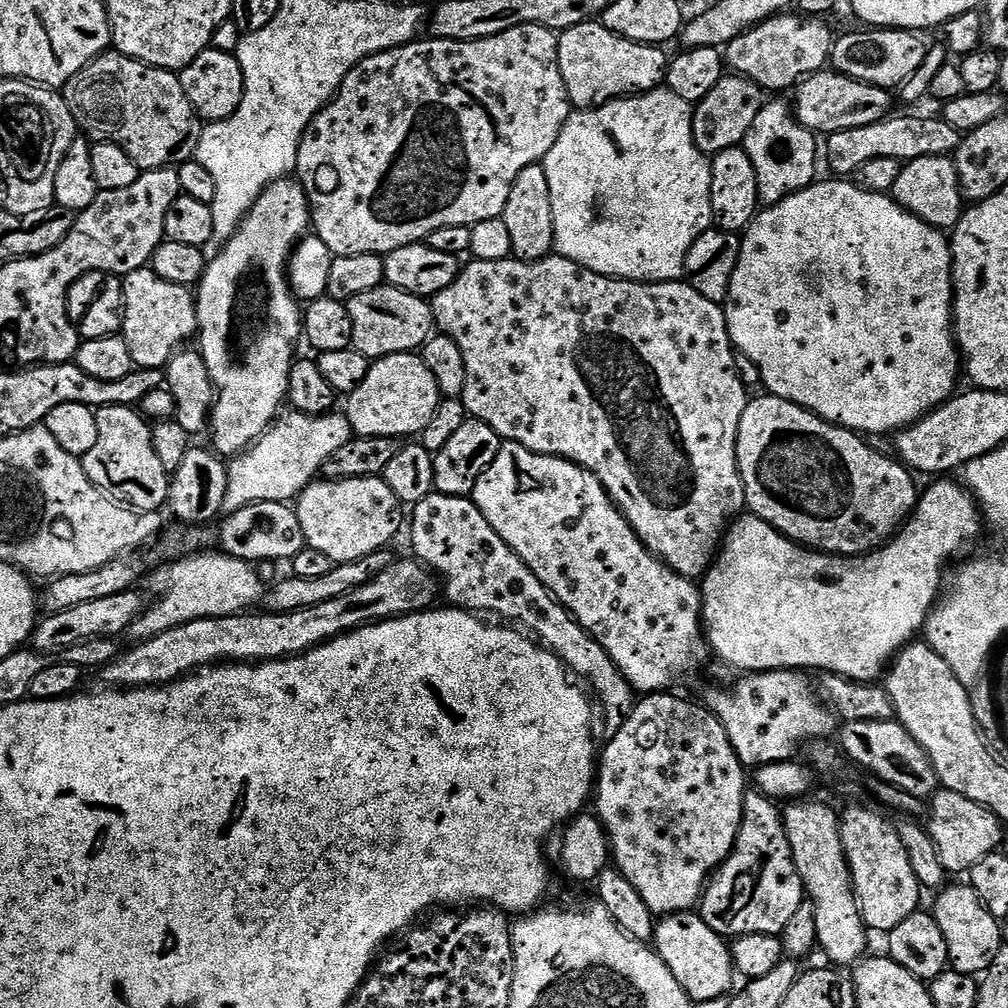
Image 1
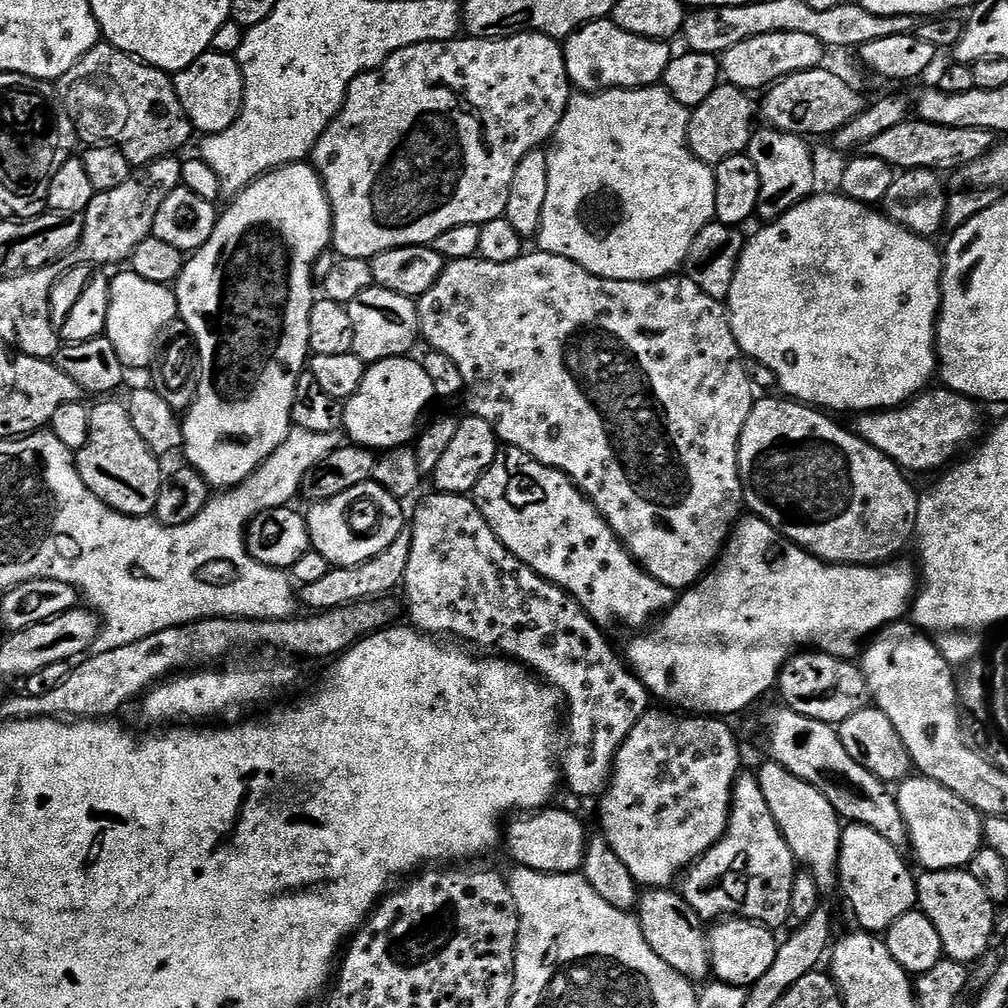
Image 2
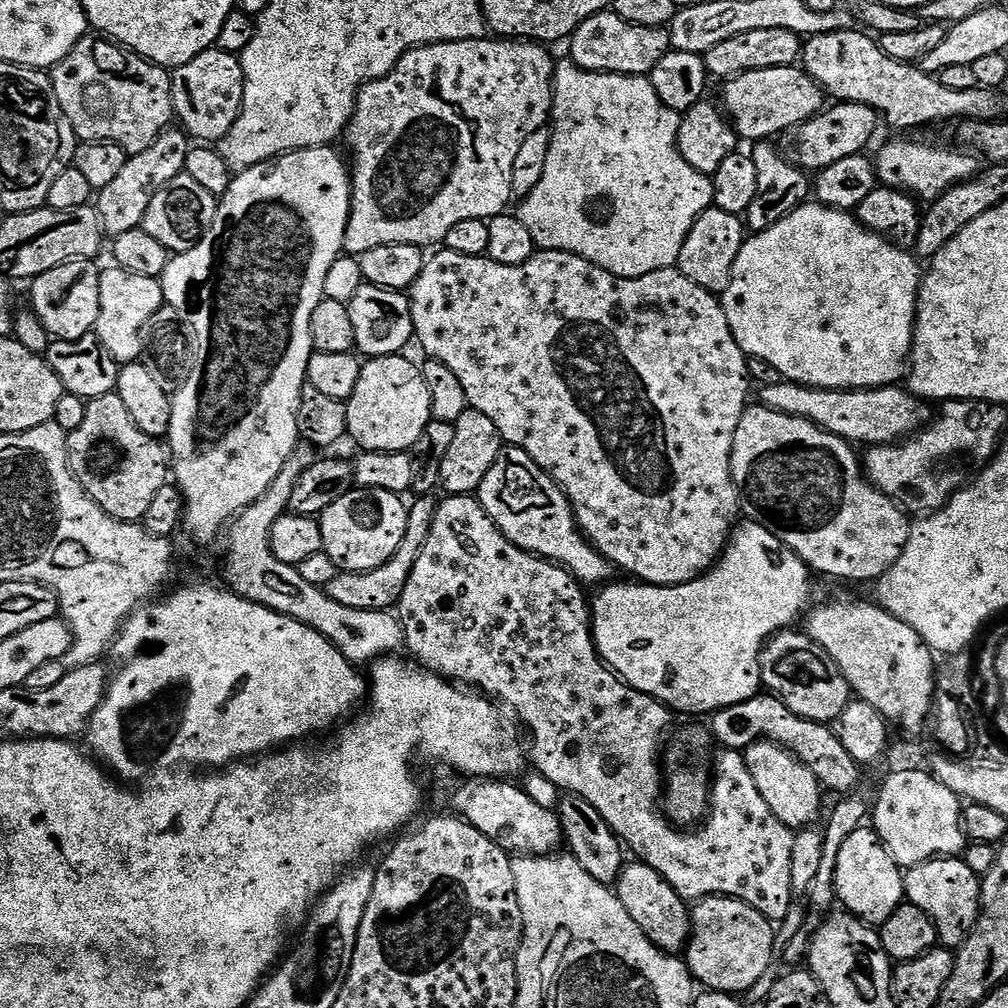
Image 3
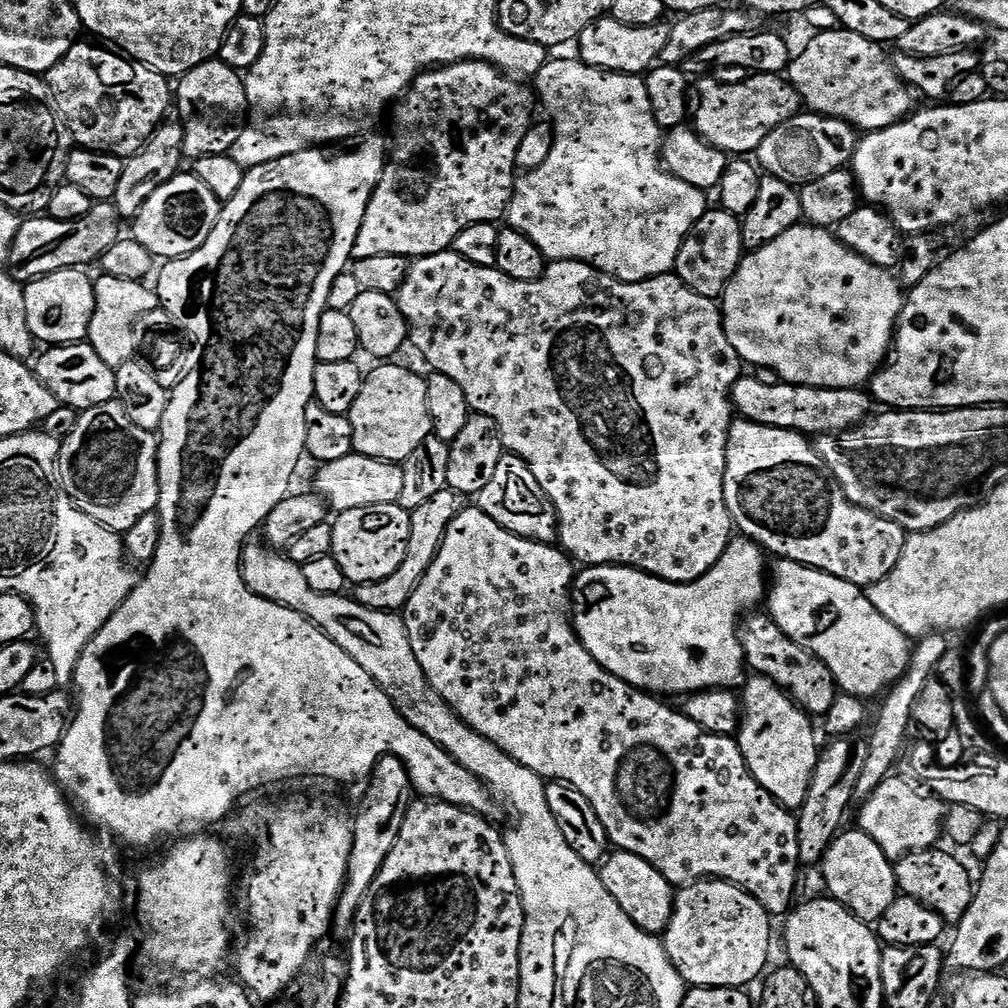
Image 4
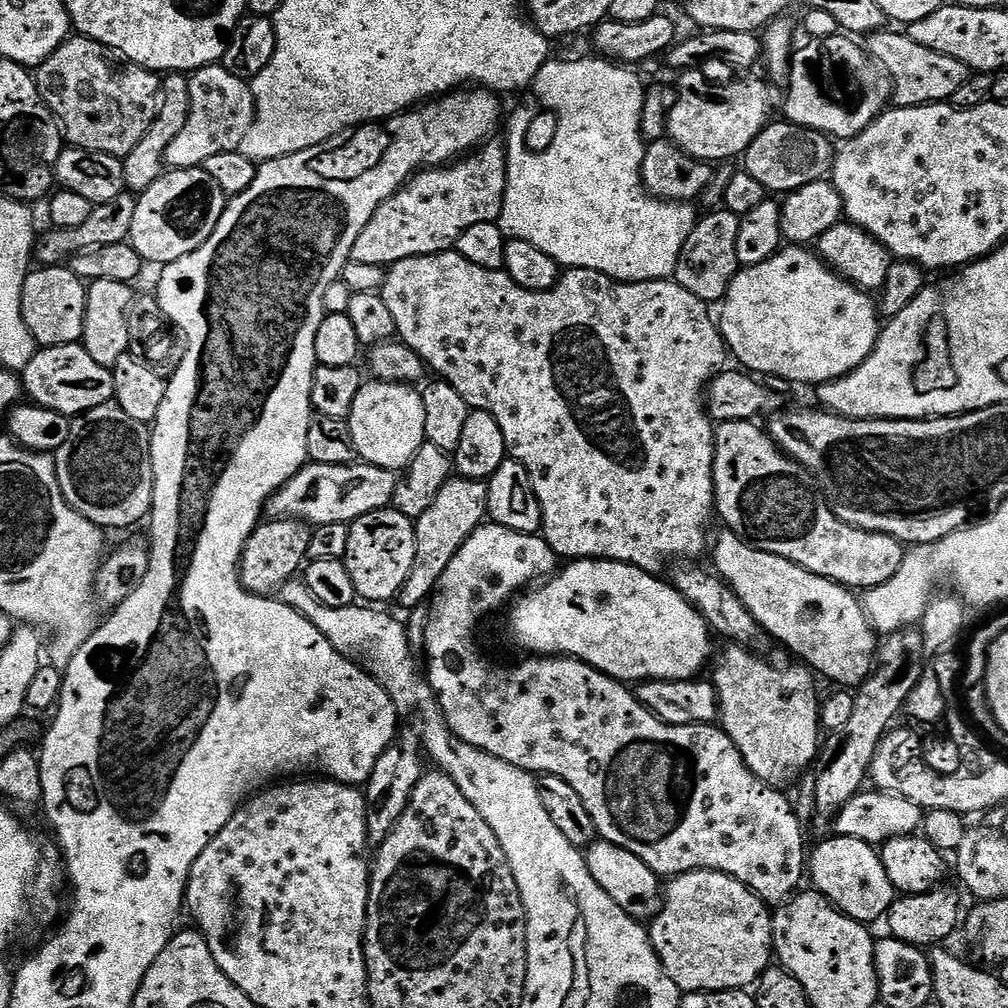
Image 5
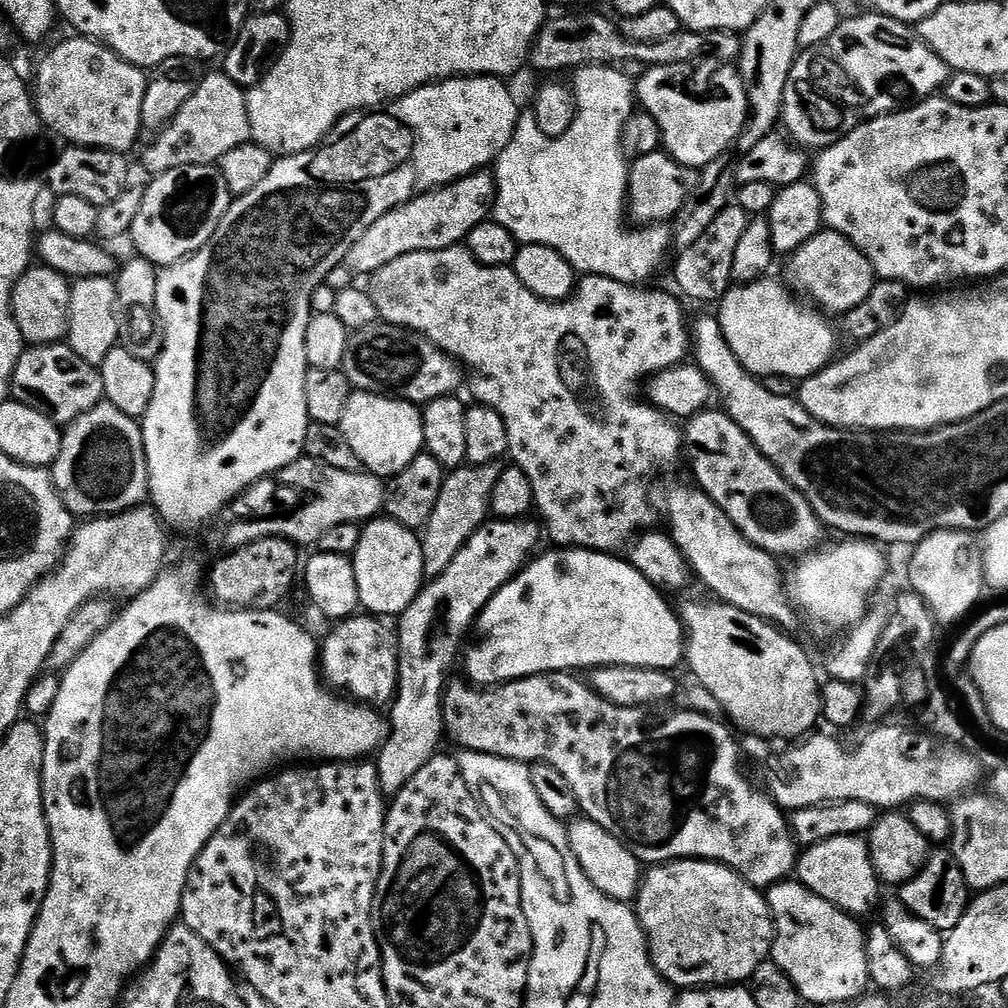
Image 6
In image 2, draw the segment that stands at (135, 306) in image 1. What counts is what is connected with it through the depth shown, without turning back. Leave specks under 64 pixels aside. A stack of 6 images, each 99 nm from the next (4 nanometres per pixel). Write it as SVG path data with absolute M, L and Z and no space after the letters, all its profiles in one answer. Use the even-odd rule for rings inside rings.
M120 270L110 280L110 310L106 314L104 327L106 338L118 350L118 358L125 369L147 369L153 363L154 353L162 330L166 326L177 323L175 291L167 284L146 282L146 278L138 278L130 270Z

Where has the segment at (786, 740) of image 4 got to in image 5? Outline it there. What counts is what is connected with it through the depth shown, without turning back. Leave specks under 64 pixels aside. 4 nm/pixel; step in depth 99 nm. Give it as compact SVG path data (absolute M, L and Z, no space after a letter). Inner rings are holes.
M730 646L734 648L728 648L724 653L719 656L715 661L716 673L710 676L711 683L716 685L716 698L718 701L718 720L722 725L723 730L728 737L734 742L734 746L738 746L738 750L742 754L742 758L746 762L746 766L751 772L762 782L766 782L772 788L778 788L781 790L787 789L787 784L792 784L804 771L811 769L813 767L814 761L817 759L818 753L821 750L822 745L822 725L820 723L820 709L822 707L821 697L816 697L816 684L812 679L814 679L813 673L809 671L803 663L791 662L785 668L779 668L776 664L771 664L768 660L763 660L762 657L756 656L755 651L749 650L743 646Z

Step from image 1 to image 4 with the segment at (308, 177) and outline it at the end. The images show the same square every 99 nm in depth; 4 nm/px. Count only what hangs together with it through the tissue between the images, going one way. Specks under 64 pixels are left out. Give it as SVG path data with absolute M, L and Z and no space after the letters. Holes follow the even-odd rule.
M460 60L457 64L445 64L430 68L421 72L412 81L411 88L400 97L398 103L391 109L392 116L396 119L396 144L391 145L390 155L387 157L382 178L377 182L376 189L366 206L366 214L362 218L362 226L358 230L356 244L352 248L352 260L362 258L375 258L377 254L398 254L409 258L419 258L447 252L452 244L471 224L491 224L499 221L508 211L508 203L512 200L512 190L516 187L518 169L518 146L522 146L522 138L526 138L528 129L534 123L532 117L532 100L534 104L534 92L527 83L513 78L495 68L493 64L487 64L484 60Z

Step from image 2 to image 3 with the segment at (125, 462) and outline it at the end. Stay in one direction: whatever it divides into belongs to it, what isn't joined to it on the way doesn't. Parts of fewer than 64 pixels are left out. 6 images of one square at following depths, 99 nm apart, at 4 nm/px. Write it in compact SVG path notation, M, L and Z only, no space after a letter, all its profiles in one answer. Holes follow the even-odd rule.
M118 394L89 400L86 405L82 426L72 432L68 438L68 465L72 467L76 480L83 486L84 493L103 512L110 514L116 520L143 521L146 510L150 510L150 502L154 502L158 490L162 490L162 486L169 483L169 453L157 437L142 434L142 430L134 426L134 418L130 418L130 413L126 411L126 402L122 402Z

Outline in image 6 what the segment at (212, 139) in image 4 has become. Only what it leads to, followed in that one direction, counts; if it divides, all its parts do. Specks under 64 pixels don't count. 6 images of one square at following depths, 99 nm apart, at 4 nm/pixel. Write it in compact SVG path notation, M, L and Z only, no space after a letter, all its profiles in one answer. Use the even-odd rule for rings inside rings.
M209 71L197 84L186 106L178 110L171 125L153 140L156 141L144 152L144 168L151 174L169 172L178 166L216 164L222 154L230 154L234 146L242 146L252 140L245 89L235 84L223 71Z

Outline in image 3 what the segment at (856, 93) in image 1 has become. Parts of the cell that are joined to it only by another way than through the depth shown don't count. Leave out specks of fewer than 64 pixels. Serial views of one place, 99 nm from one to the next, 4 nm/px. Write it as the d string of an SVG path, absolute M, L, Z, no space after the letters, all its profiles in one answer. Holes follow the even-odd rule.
M803 67L771 68L761 72L742 72L739 76L731 77L724 88L724 104L722 111L728 117L728 123L732 125L737 137L741 141L768 142L779 137L785 132L792 131L799 124L805 124L808 120L815 119L825 111L826 93L812 76L804 71Z

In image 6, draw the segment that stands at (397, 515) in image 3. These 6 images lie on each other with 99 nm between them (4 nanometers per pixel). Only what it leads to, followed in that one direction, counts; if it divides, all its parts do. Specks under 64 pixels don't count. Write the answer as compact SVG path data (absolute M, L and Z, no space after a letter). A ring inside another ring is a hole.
M373 518L367 521L360 529L358 546L350 559L354 578L358 578L360 608L377 618L398 618L426 583L421 537L396 520Z

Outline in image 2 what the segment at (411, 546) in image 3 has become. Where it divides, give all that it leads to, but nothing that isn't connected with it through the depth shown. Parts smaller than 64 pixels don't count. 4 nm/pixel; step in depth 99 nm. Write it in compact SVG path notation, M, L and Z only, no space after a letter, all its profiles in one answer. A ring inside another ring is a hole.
M406 530L402 534L398 534L398 538L394 542L390 542L390 546L386 546L386 550L382 550L382 554L378 554L370 562L349 568L329 567L321 580L305 584L299 589L299 603L303 607L305 604L308 607L305 609L309 613L315 614L357 604L363 600L379 600L382 596L395 593L403 585L411 545L412 534L411 531Z

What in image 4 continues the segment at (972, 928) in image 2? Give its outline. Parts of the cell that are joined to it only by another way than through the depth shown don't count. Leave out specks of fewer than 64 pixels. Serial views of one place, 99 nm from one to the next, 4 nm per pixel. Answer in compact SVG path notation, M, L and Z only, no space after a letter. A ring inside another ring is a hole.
M940 851L911 852L895 861L896 886L903 895L930 906L930 910L937 912L945 922L959 922L972 904L974 876L968 873L967 866L958 857Z

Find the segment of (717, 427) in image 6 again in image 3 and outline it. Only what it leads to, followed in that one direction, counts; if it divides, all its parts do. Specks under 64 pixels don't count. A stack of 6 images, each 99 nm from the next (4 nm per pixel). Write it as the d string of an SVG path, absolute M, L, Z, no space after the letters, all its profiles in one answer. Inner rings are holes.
M749 406L744 409L742 418L738 422L738 430L734 434L732 481L736 483L736 488L740 491L741 513L751 523L766 526L766 530L770 530L770 534L774 534L774 538L782 541L787 548L794 550L794 554L798 554L798 558L802 558L802 562L808 565L813 573L819 574L821 572L822 575L833 576L836 580L869 580L869 582L875 582L895 566L902 550L906 550L910 520L900 505L894 503L886 494L879 492L868 480L862 467L861 457L858 452L856 456L856 452L857 449L853 445L826 430L822 430L816 424L808 423L807 420L802 420L797 416L783 416L781 412L774 412L763 406Z

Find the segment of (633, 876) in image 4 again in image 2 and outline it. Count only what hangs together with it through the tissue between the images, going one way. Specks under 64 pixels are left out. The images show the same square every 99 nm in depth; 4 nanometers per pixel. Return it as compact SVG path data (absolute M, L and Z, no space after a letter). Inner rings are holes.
M665 888L645 891L638 901L638 919L646 942L650 942L650 950L654 950L666 966L678 970L678 974L693 982L709 979L712 959L708 953L708 932L679 891Z

